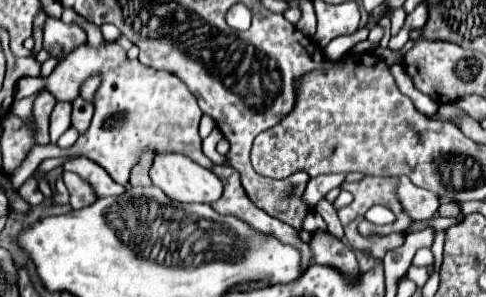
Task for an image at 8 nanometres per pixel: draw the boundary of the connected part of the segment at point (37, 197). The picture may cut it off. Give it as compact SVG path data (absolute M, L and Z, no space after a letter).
M29 178L29 180L19 188L19 194L21 194L21 198L23 198L29 206L37 206L37 204L43 202L43 194L41 194L35 178Z

